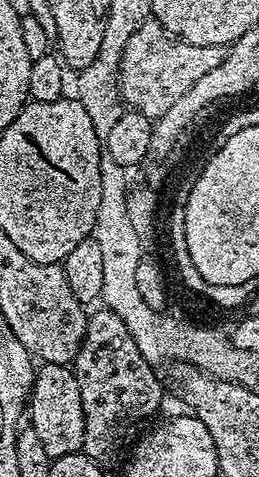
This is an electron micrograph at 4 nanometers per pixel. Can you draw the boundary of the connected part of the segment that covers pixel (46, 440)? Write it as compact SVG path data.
M43 363L36 370L29 400L29 425L37 433L37 441L41 441L51 460L82 452L85 441L85 413L81 405L81 389L70 366L62 363Z

